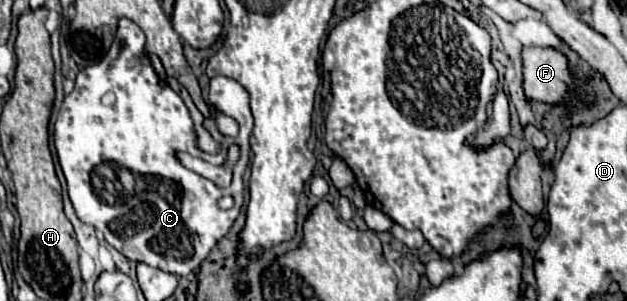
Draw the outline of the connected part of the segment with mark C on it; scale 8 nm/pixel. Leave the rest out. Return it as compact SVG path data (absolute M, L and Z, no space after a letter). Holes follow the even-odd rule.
M122 17L116 45L100 63L84 67L76 77L74 91L64 97L54 125L54 145L78 219L102 231L106 243L128 259L182 277L200 267L240 215L254 117L250 117L250 93L238 81L223 76L210 79L212 108L234 117L240 133L236 137L220 135L214 117L210 117L204 121L204 127L220 141L220 149L214 155L196 149L192 117L180 95L158 79L144 45L146 35L142 29ZM120 41L126 43L122 51ZM230 143L240 145L240 163L228 189L186 169L176 157L178 151L186 151L212 165L224 165ZM126 173L132 175L132 187L126 181ZM226 193L232 193L236 199L230 211L218 207L220 197Z

